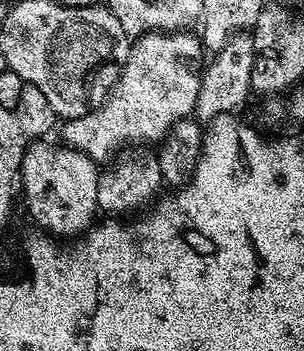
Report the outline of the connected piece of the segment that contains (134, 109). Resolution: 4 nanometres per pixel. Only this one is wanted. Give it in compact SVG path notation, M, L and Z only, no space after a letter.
M149 33L133 40L130 55L121 64L118 84L110 91L110 100L103 107L95 106L84 117L68 119L61 124L65 146L82 151L89 159L102 165L121 143L126 145L158 145L165 140L174 124L187 118L195 110L202 84L204 46L201 38L194 33Z

